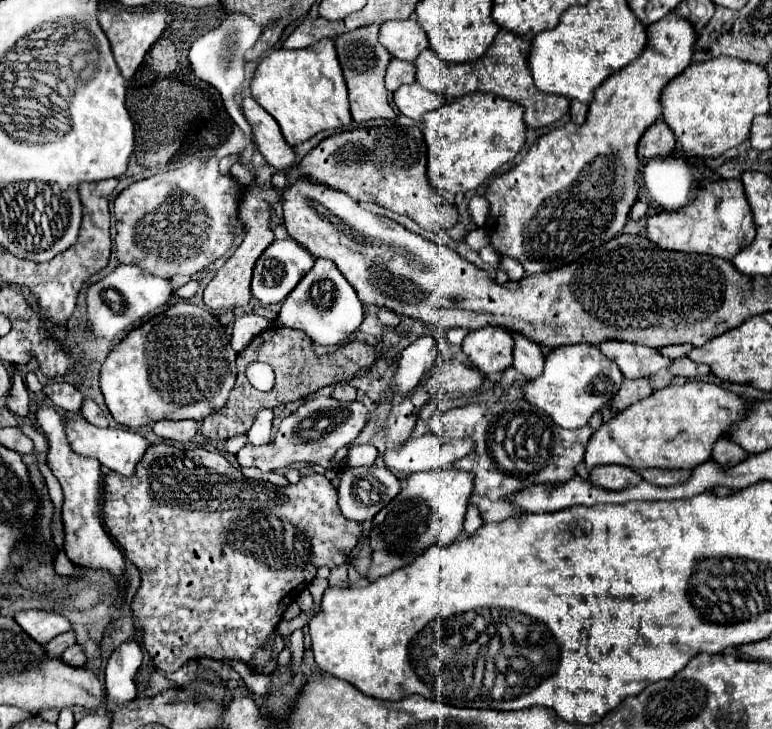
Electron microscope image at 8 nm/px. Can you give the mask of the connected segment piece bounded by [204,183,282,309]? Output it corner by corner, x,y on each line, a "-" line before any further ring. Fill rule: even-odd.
258,183
250,185
246,197
242,199
242,207
240,207
240,219
244,223
244,241
238,245
234,255
222,265
222,269
204,289
204,303
210,309
234,309
234,307
248,305
252,297
250,293
252,269
260,253
274,241
274,233
270,229
270,217
272,217
272,207
280,201
282,201
282,189
274,185
266,185
266,187
260,187

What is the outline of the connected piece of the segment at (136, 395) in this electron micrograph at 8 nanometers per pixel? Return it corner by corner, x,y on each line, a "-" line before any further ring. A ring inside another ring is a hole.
174,303
172,307
168,307
164,313
148,319
146,323
142,323
140,327
132,329
120,343
116,343
112,347
112,351
108,353
104,365
102,365
102,371
100,371
100,389
102,389
102,395
104,395
104,401
106,401
106,407
110,409
112,417
124,425
124,427
142,427
142,425
148,425
148,423
156,423
160,419
194,419
194,421
202,421
204,417
208,417
212,411
220,409
226,399
228,399
228,393
232,389
236,381
236,351
230,347
230,339
226,335
226,329
220,325
220,321
208,313
204,307
198,307
198,305
192,305
192,303

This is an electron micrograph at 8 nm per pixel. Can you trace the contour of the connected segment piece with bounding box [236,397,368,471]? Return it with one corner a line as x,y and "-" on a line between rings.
312,397
306,399
292,415
284,417
276,435
266,445
252,445
246,443
238,453
236,461
240,467
258,467
260,471
278,471
288,469
298,463
314,463
328,467
334,453
354,443
354,439
364,429
368,411
360,401
344,403
336,401
334,397

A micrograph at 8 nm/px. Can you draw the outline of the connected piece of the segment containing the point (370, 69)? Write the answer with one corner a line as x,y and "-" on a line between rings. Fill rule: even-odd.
378,25
360,27
348,33
342,33
334,39
338,61
344,71
344,79
348,85
348,97
350,97
350,113
356,123
368,121
368,119
394,119
396,113
388,103
388,91
384,87
384,73
392,59
392,55
380,45
378,41

